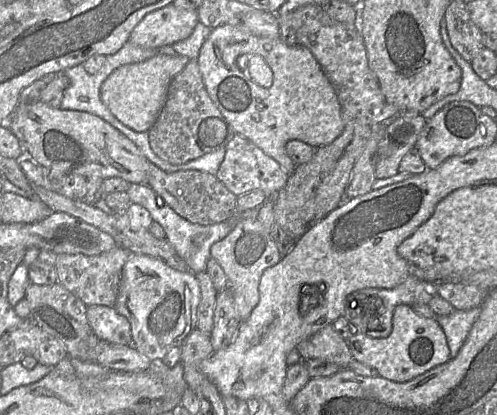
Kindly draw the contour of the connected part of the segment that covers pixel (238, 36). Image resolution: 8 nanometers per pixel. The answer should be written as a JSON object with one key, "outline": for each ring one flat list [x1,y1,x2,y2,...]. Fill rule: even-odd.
{"outline":[[223,24,211,30,200,49,197,61,211,100,235,133,258,146,277,161,289,175,294,172,296,164,286,153,285,145,288,141,300,140,318,148,332,143,344,129,342,106,332,84,309,49,300,44,289,46,281,39,260,37,232,25],[244,54,249,57,259,54,265,59,273,73,270,87,262,87,254,83,244,70,238,68,237,58]]}

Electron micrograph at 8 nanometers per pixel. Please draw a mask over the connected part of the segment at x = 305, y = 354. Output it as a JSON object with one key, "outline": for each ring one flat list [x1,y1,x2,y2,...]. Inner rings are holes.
{"outline":[[328,324,315,334,301,341,297,350,302,360,325,359,337,364,341,369,349,367,352,355,347,340]]}

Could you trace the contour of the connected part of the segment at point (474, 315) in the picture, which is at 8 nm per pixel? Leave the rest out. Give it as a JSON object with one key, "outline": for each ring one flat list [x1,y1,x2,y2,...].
{"outline":[[476,307,469,310,455,309,449,315,436,317,445,334,451,358,455,357,462,347,470,329,480,314,480,308]]}

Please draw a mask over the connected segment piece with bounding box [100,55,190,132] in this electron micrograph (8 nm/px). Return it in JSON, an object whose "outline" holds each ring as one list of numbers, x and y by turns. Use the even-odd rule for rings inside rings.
{"outline":[[158,55,142,62,122,65,103,82,100,89,101,99,124,125,139,132,149,131,164,106,170,82,189,60,182,55]]}

